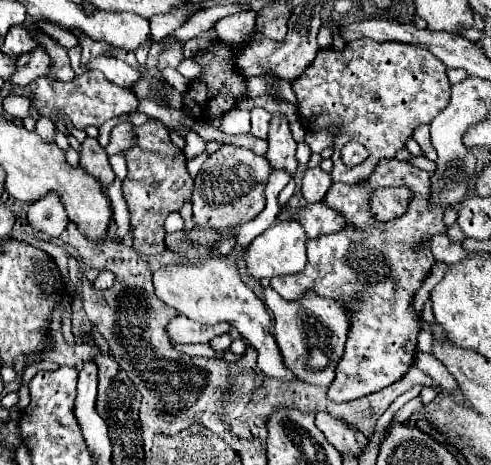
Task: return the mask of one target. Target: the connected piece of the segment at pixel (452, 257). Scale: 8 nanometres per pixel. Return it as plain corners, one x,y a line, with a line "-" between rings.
436,234
432,236
428,242
428,250
434,254
436,262
444,262
444,264
454,264
466,256
474,256
470,252
466,252
460,244
450,242
450,238
446,234

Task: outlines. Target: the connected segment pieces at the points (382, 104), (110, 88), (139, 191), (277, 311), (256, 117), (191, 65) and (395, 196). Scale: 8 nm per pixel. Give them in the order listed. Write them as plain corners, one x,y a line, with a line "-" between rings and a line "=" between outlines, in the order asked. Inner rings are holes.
354,40
348,42
342,52
336,50
318,50
318,56
308,66
308,70
292,82
292,88
300,102
300,122
306,130
326,130
328,124
336,124
336,140
334,140
334,170
332,180
344,182
344,184
358,184
366,180
373,172
376,164
382,158
394,158
396,150
404,148
404,142
408,136
412,136
414,128
420,124
430,124
432,118
438,116
440,110
446,108
450,98
450,82
446,76
446,66
432,54
426,52
426,48
402,44
402,42
376,42
376,40
-
346,142
360,142
368,148
368,158
358,166
344,166
340,158
340,150
=
84,70
82,74
76,74
72,80
64,82
54,76
42,76
28,86
17,86
11,94
26,96
32,100
36,112
46,118
60,118
66,116
74,128
84,130
86,126
102,126
104,122
118,118
126,112
138,110
138,98
132,92
132,88
122,88
106,80
106,76
98,70
=
148,122
134,126
138,144
124,152
128,164
128,176
122,184
122,192
132,214
130,224
134,228
134,250
138,254
162,254
164,246
164,220
170,212
180,210
182,202
190,198
192,178
187,171
187,159
181,149
170,142
168,130
160,122
=
272,286
264,288
264,304
270,308
276,320
274,338
278,342
278,348
292,372
308,384
328,386
334,380
334,372
338,366
338,360
342,358
346,336
350,332
350,304
358,306
362,304
360,296
352,296
350,302
342,300
330,300
318,296
314,290
306,290
304,296
298,300
282,300
278,292
274,292
-
322,354
328,358
326,364
322,364
-
312,358
318,358
314,362
318,368
312,368
=
252,108
250,110
250,116
252,116
252,134
256,136
256,138
266,138
266,134
268,134
268,124
270,124
270,118
272,118
272,114
268,112
268,110
264,110
264,108
=
193,58
183,59
176,68
177,71
189,80
198,78
204,73
204,69
=
386,188
386,190
378,190
372,200
370,200
370,208
374,212
374,216
378,220
392,220
392,218
398,218
394,216
394,212
398,212
404,204
404,212
406,212
406,206
408,206
408,198
410,198
410,192
406,188

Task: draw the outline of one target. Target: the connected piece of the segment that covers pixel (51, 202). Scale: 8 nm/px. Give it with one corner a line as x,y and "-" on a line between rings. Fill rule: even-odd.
48,192
42,200
36,200
28,208
26,218
32,228
52,238
58,238
68,224
66,208
62,208
62,198
58,196
58,192

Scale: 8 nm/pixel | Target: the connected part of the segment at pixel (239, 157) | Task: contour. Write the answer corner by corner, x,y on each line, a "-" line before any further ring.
224,144
204,162
198,178
194,180
194,214
192,220
198,226
210,224
212,228
240,228
254,220
266,206
266,180
272,168
264,156
256,156
248,148

